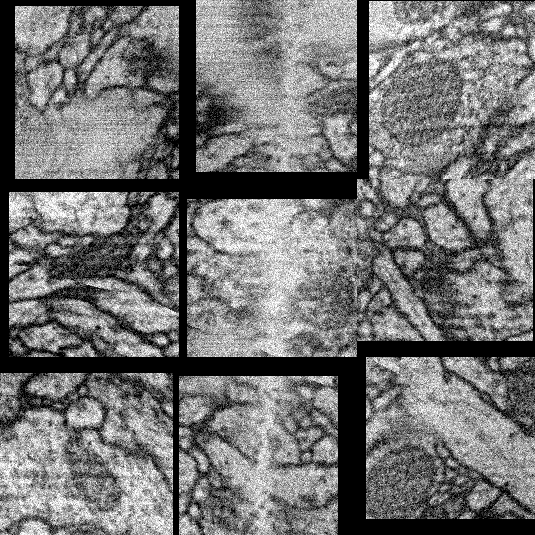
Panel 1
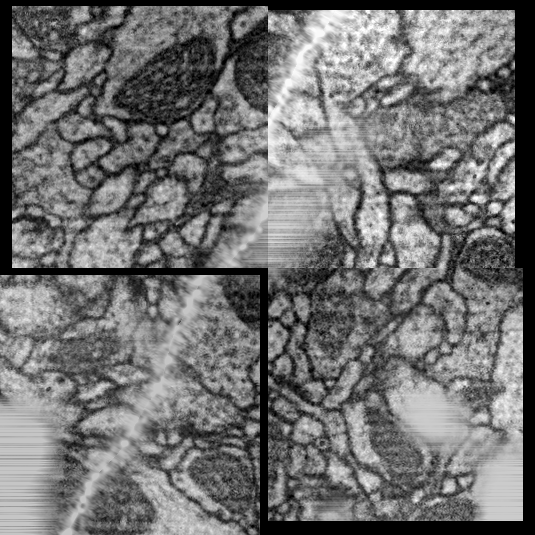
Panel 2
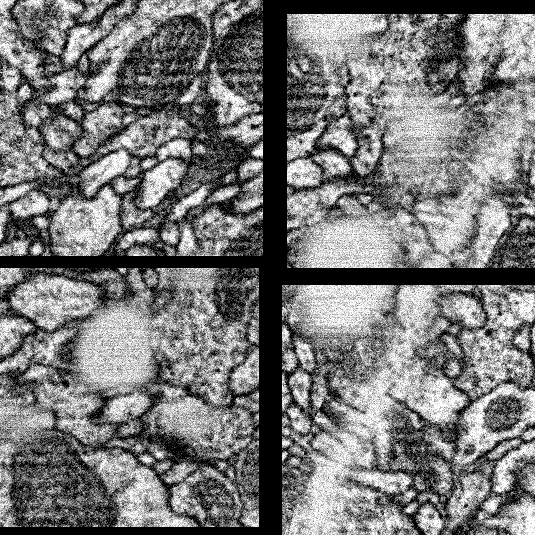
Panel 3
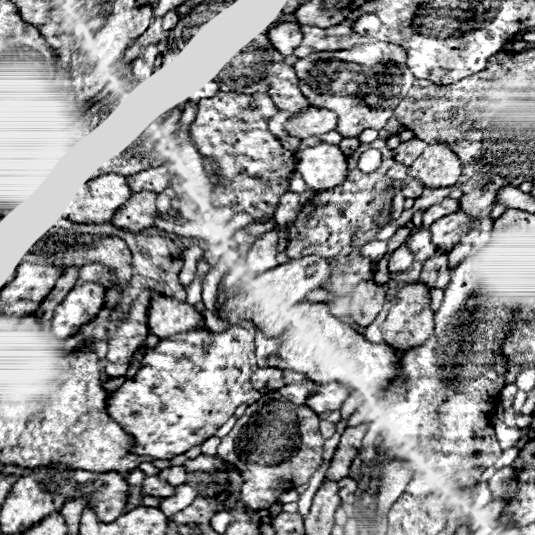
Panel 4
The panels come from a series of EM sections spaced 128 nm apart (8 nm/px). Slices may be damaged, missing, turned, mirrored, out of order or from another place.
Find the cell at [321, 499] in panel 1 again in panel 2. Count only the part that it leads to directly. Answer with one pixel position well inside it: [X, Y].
[467, 396]

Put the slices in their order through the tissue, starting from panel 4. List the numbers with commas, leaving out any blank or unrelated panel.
4, 1, 3, 2

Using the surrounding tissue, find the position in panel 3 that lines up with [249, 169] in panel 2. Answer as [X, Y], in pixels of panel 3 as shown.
[227, 162]

